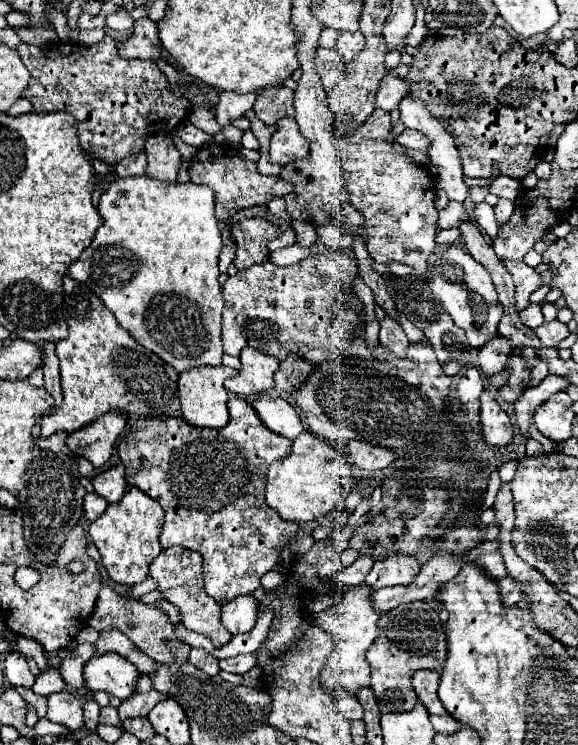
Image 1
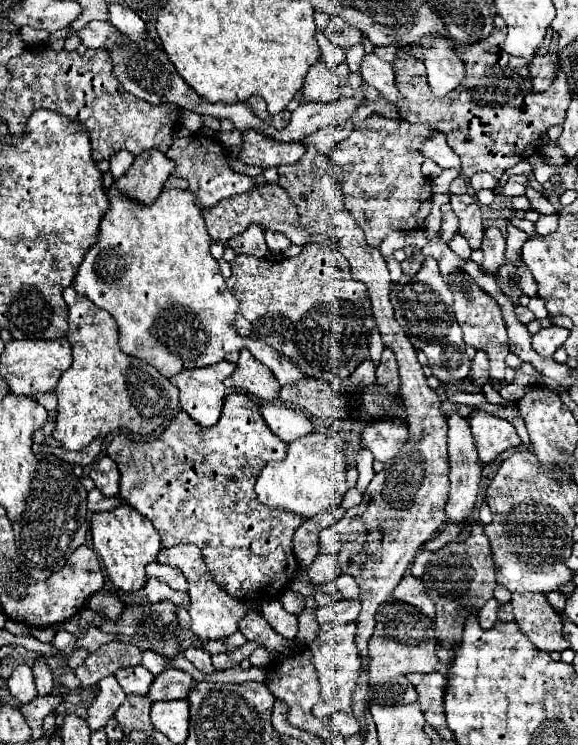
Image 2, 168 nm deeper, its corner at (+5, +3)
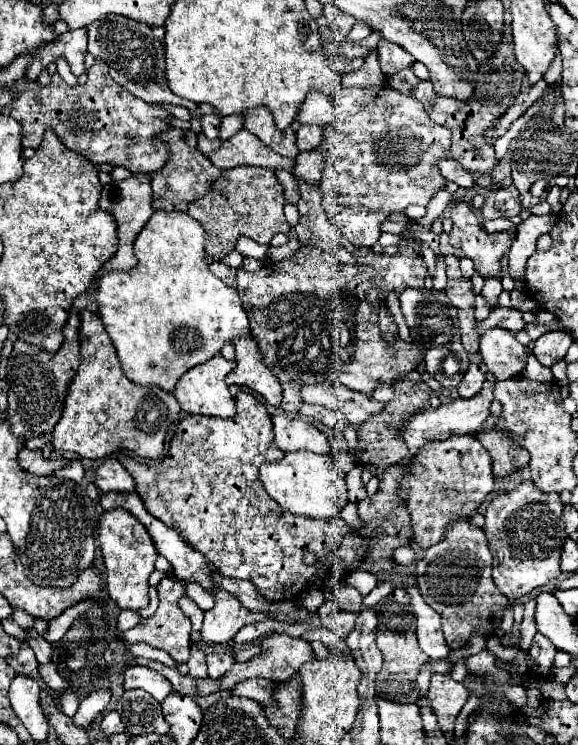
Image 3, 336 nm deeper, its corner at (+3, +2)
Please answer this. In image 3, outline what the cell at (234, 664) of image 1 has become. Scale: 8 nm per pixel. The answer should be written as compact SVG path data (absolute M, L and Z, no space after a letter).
M209 653L207 655L207 667L209 667L209 677L219 679L223 673L231 669L235 663L235 657L229 653Z

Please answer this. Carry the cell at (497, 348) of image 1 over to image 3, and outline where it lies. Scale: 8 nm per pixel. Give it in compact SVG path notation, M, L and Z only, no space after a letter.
M473 363L473 365L469 365L467 373L463 375L463 381L461 381L459 387L457 387L459 395L461 395L463 399L469 399L469 397L477 395L479 389L481 389L481 385L483 385L483 381L485 381L485 373L487 373L487 369L485 369L483 363Z

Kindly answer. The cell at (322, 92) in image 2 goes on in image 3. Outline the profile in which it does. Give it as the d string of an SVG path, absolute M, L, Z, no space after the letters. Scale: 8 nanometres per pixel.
M311 89L307 99L301 103L301 109L299 109L301 125L331 123L333 119L335 119L335 115L333 115L333 99L323 95L319 89Z

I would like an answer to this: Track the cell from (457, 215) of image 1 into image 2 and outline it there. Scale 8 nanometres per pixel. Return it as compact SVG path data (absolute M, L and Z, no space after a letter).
M463 194L463 196L451 196L451 208L459 218L459 234L469 242L471 250L477 250L481 246L483 226L481 226L481 208L475 196Z

